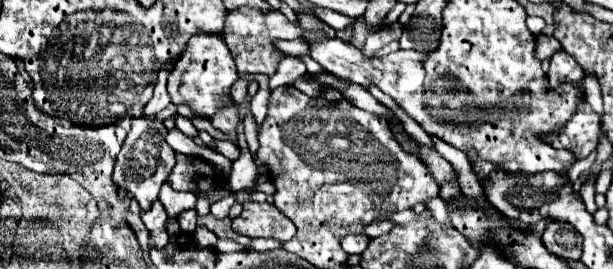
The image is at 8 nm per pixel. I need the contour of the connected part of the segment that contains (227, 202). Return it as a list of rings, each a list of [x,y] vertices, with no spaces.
[[[232,193],[227,198],[219,200],[210,206],[210,212],[219,219],[227,217],[232,205],[236,202],[235,194]]]

